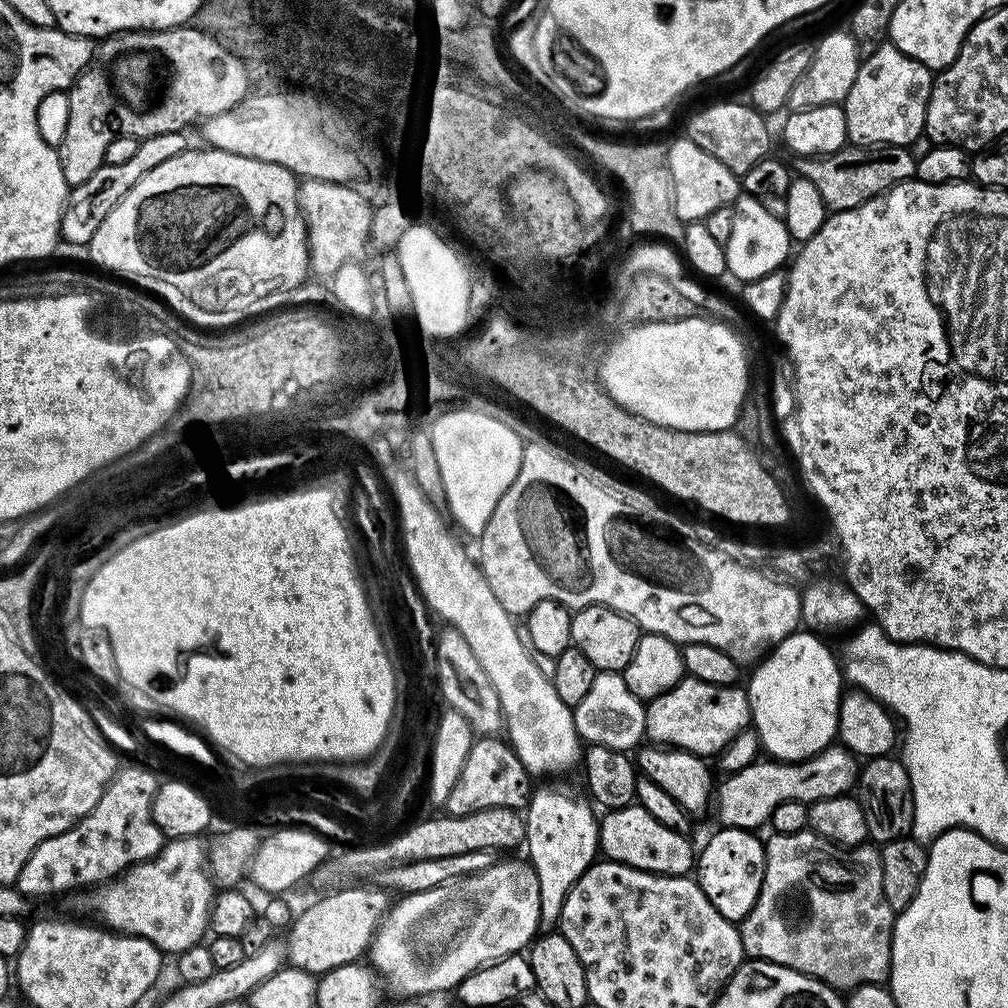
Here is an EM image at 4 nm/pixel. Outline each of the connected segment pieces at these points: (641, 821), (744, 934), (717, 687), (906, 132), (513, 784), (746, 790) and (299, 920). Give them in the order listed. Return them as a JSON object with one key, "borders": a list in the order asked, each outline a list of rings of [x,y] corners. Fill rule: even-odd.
{"borders":[[[[633,802],[625,808],[613,808],[599,817],[600,852],[607,859],[619,860],[638,870],[663,872],[665,876],[686,876],[694,868],[694,848],[689,837],[675,832],[670,826],[664,826],[650,814]]],[[[805,830],[794,834],[777,832],[767,837],[764,846],[764,877],[758,890],[758,898],[743,920],[739,921],[740,937],[745,953],[758,960],[769,960],[787,968],[798,970],[802,974],[812,976],[815,980],[823,980],[825,984],[837,990],[851,990],[863,984],[884,984],[892,974],[892,931],[896,925],[897,913],[893,912],[890,902],[886,902],[886,894],[882,891],[882,858],[880,848],[875,843],[857,844],[855,848],[846,848],[832,844],[817,832]]],[[[691,678],[681,680],[668,692],[647,701],[646,709],[645,733],[649,741],[693,752],[701,758],[719,754],[743,728],[749,727],[752,718],[748,693],[743,687]]],[[[891,42],[881,43],[880,47],[874,50],[874,54],[863,57],[854,78],[854,86],[850,86],[850,94],[846,94],[842,102],[849,141],[856,146],[883,146],[890,149],[908,148],[916,139],[921,139],[926,122],[926,106],[932,93],[932,70],[929,65],[920,64],[914,58],[899,52]]],[[[481,735],[473,739],[472,748],[465,759],[450,790],[446,808],[453,816],[465,816],[470,812],[476,812],[479,808],[490,806],[506,806],[517,810],[528,807],[534,791],[533,777],[529,775],[526,766],[516,756],[515,750],[508,742],[497,738],[495,735]]],[[[836,747],[823,748],[805,760],[760,758],[742,770],[727,773],[714,792],[714,808],[716,804],[719,823],[726,828],[756,830],[759,829],[759,824],[767,825],[771,821],[772,811],[782,802],[797,800],[809,805],[822,798],[851,793],[858,779],[858,760],[848,748]]],[[[340,886],[314,901],[293,922],[286,936],[288,960],[295,968],[311,974],[323,974],[344,964],[359,961],[365,955],[378,925],[390,907],[390,899],[380,888]]]]}

